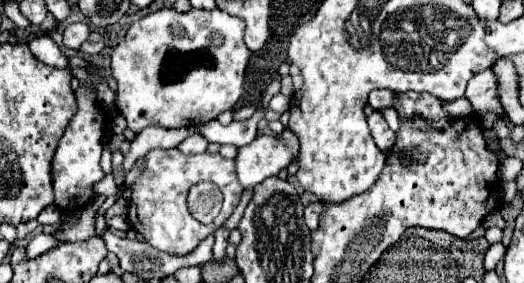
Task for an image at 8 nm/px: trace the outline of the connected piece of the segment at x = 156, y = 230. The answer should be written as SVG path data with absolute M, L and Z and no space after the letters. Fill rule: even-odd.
M153 149L145 155L145 159L147 167L131 187L127 221L137 233L145 237L145 241L151 247L171 255L189 255L209 233L219 229L237 207L243 187L235 181L235 165L231 159L223 159L219 153L217 155L201 153L187 157L177 149ZM201 181L215 183L225 197L223 209L211 225L199 223L187 209L187 193L195 183Z

